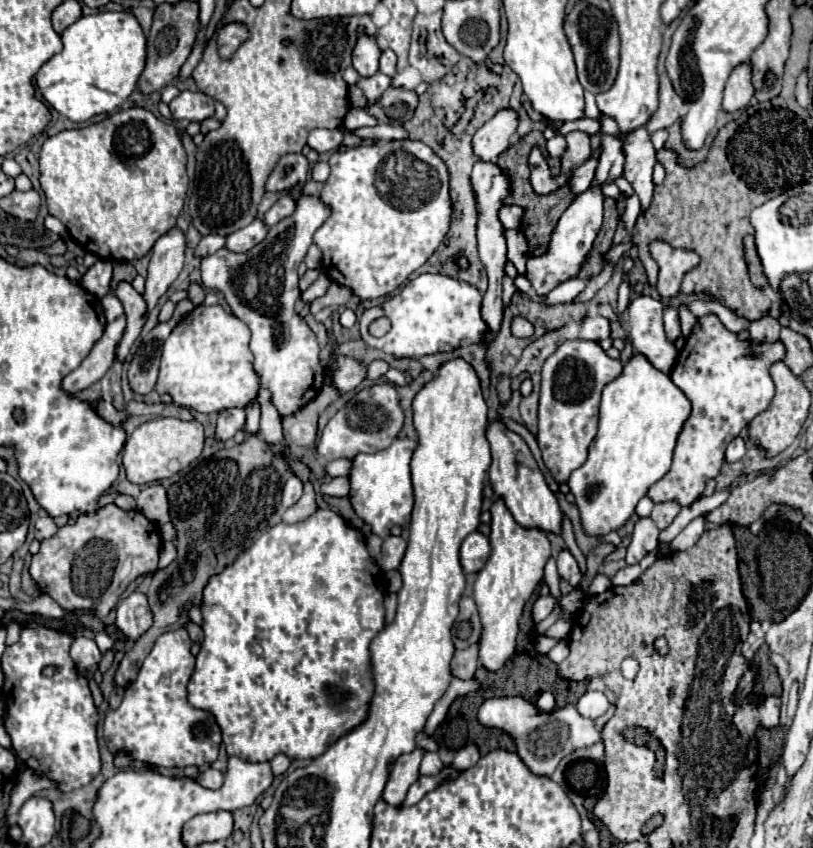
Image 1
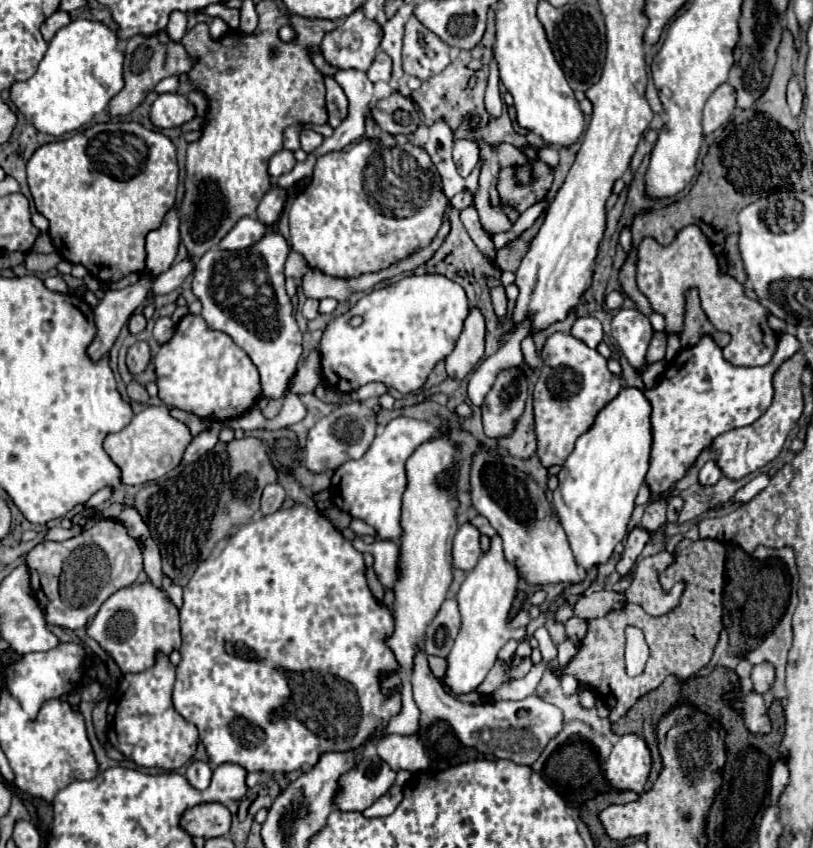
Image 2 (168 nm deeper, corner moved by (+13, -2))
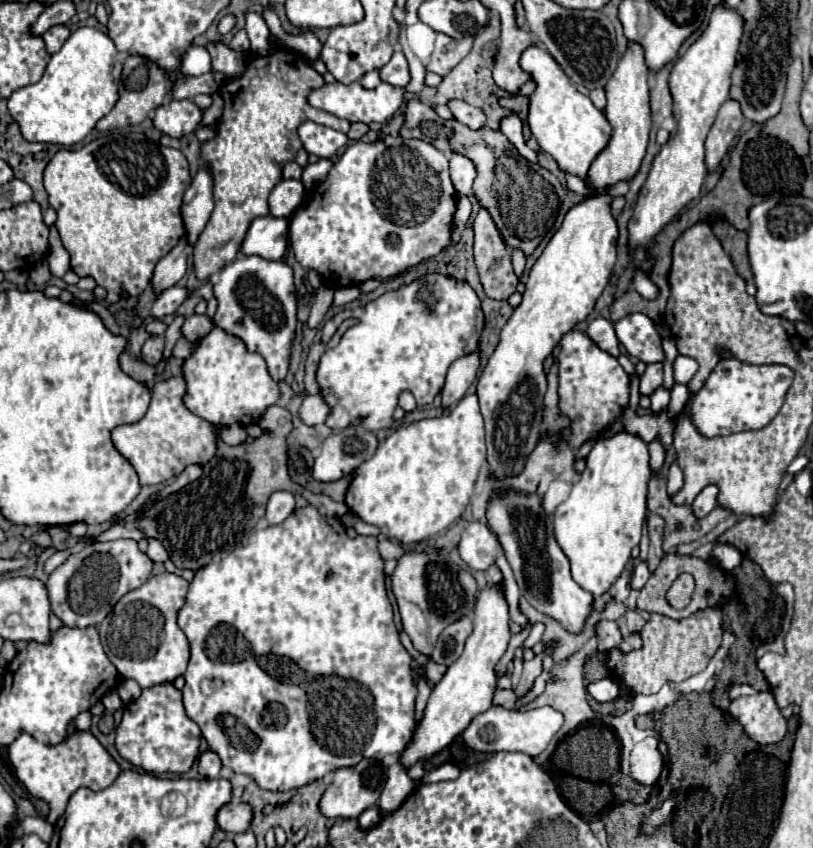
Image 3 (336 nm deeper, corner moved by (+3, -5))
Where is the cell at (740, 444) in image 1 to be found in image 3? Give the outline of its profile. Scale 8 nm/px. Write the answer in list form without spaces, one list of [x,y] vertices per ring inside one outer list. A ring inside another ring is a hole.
[[[707,485],[697,497],[695,497],[695,501],[693,501],[693,515],[697,517],[697,519],[703,519],[703,517],[707,517],[713,509],[715,509],[715,505],[717,505],[717,487],[715,485]]]

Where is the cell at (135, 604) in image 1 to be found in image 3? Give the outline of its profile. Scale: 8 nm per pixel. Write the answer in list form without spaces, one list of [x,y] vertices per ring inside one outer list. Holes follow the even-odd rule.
[[[175,573],[149,577],[145,585],[123,595],[99,625],[101,645],[123,679],[135,679],[143,689],[173,683],[189,663],[189,643],[177,625],[177,611],[185,603],[189,583]]]

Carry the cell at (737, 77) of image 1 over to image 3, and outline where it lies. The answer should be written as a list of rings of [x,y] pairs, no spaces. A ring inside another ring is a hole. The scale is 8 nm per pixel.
[[[733,99],[725,101],[705,141],[705,165],[709,173],[721,165],[721,159],[725,157],[741,125],[743,125],[743,113],[739,109],[739,103]]]

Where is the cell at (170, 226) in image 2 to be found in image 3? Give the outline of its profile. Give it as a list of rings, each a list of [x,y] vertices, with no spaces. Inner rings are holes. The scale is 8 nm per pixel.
[[[201,163],[183,199],[183,221],[191,243],[197,241],[199,233],[209,221],[211,211],[213,211],[213,179],[211,179],[209,165]]]

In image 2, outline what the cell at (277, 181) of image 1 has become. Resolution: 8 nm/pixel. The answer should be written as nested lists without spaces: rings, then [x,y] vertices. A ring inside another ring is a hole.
[[[281,150],[269,160],[269,176],[279,178],[281,174],[291,172],[295,168],[295,164],[297,164],[297,160],[295,160],[293,152],[291,150]]]

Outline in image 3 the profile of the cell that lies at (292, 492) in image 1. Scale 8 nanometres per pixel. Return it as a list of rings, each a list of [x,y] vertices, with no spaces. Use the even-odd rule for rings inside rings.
[[[277,491],[277,493],[271,495],[271,499],[267,503],[267,515],[265,515],[265,519],[269,521],[269,525],[277,525],[277,523],[283,523],[293,511],[295,511],[293,493],[289,493],[289,491]]]

